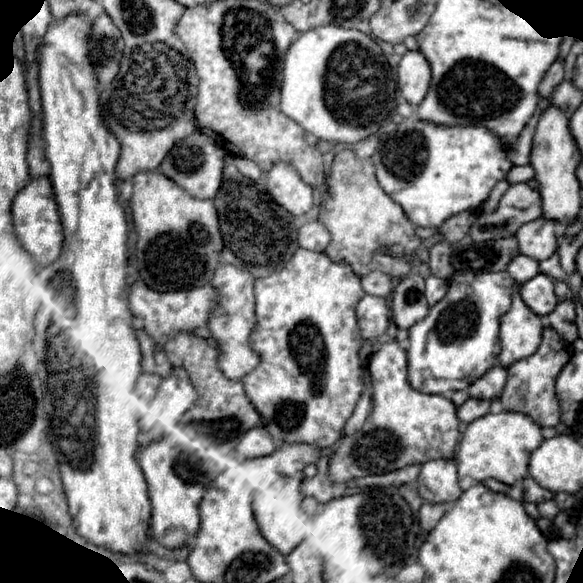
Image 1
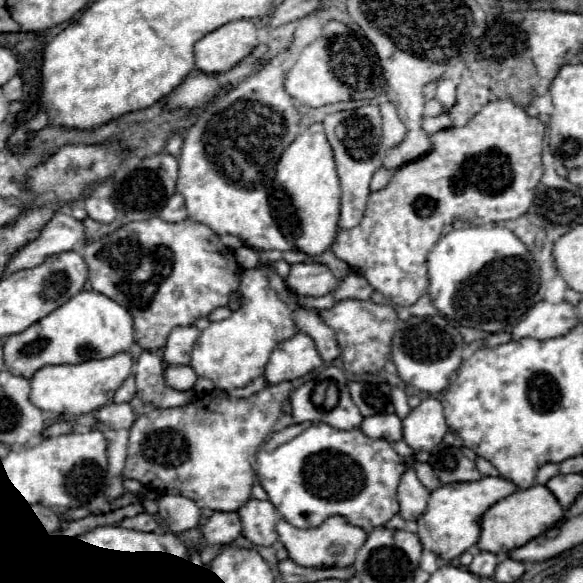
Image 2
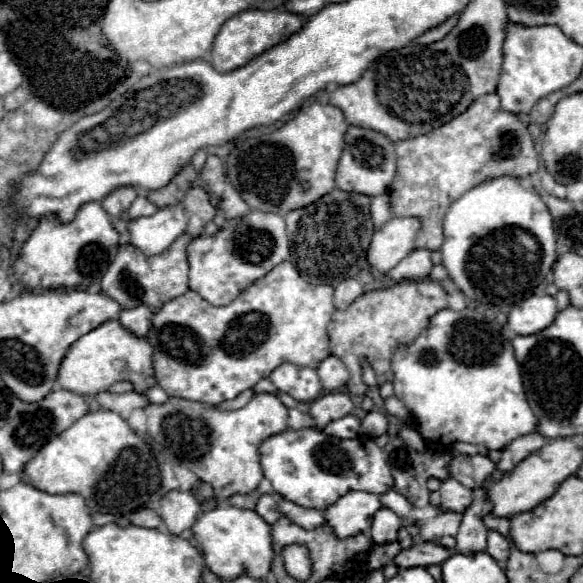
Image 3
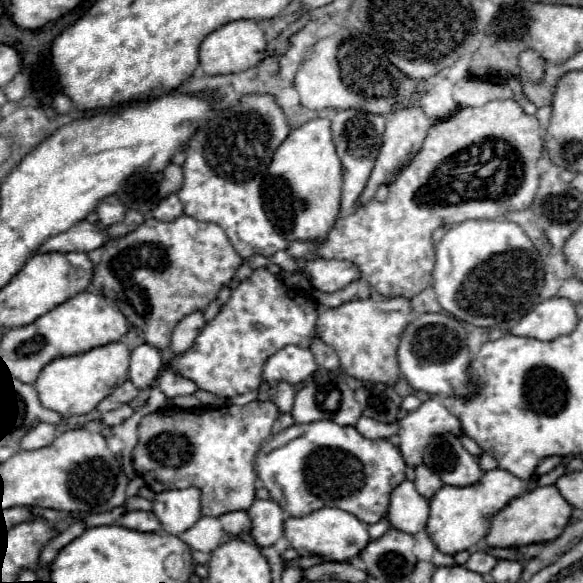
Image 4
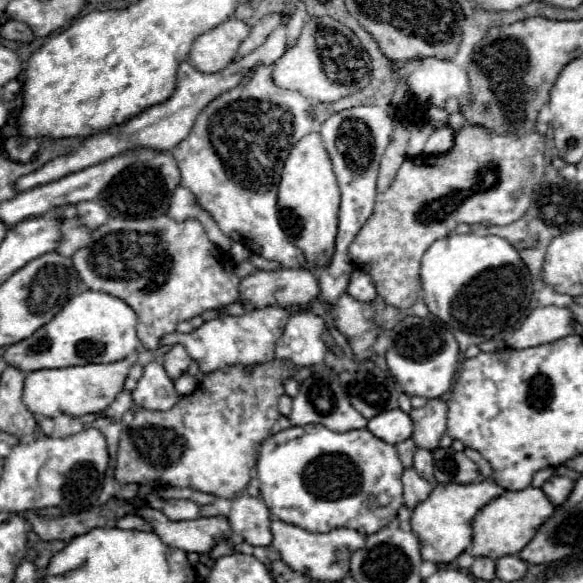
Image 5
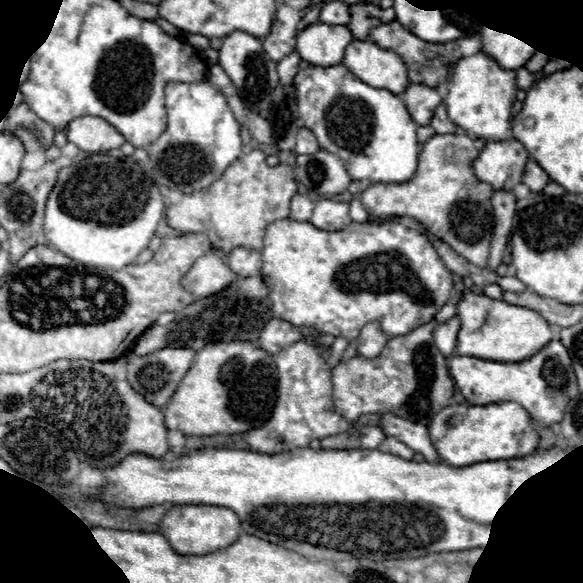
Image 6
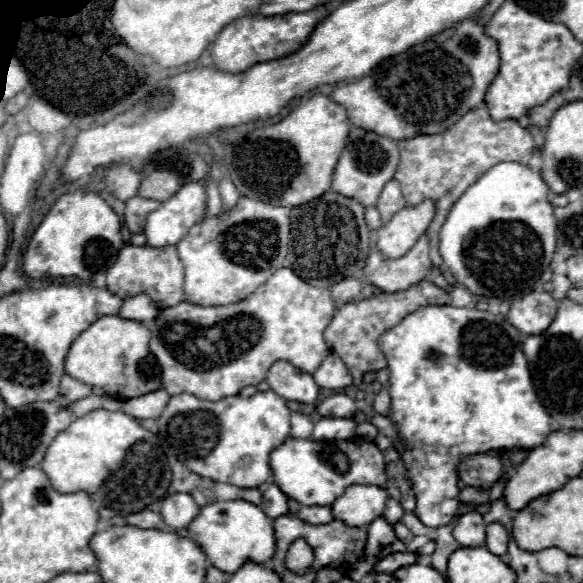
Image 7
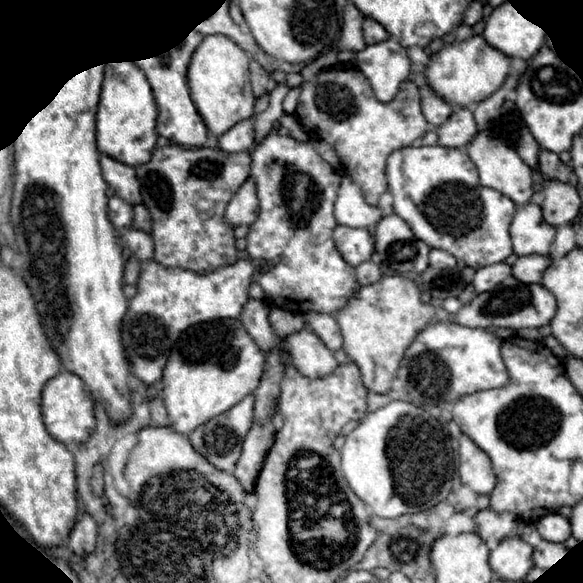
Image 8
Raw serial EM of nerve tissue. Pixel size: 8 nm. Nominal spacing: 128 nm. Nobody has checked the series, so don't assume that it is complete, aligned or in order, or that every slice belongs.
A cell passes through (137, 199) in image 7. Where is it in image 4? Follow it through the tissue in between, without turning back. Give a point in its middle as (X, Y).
(170, 209)

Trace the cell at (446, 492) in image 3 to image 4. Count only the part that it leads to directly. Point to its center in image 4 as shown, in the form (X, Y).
(428, 484)

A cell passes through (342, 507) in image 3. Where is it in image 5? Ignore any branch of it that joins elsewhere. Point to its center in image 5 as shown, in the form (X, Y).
(323, 557)

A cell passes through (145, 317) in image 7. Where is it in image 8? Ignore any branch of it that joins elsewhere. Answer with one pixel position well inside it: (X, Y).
(240, 137)

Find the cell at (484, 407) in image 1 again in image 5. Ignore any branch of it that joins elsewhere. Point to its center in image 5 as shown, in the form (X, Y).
(199, 536)

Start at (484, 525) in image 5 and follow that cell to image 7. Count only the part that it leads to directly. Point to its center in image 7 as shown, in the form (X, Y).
(576, 519)

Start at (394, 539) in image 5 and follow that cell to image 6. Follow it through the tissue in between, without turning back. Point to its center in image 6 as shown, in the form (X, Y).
(337, 11)

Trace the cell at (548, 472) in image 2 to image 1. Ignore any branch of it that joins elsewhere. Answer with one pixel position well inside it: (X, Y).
(554, 76)

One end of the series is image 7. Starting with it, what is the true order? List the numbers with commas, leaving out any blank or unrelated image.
7, 3, 1, 6, 8, 4, 2, 5

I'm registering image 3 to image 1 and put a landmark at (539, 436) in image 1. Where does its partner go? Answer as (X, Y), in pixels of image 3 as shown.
(263, 582)

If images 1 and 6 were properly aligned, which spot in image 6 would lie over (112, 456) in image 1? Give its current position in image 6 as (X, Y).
(428, 495)

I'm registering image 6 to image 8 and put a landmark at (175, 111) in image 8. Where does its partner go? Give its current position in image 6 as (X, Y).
(487, 380)

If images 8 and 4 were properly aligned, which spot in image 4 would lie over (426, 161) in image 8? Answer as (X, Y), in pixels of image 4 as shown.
(279, 479)

